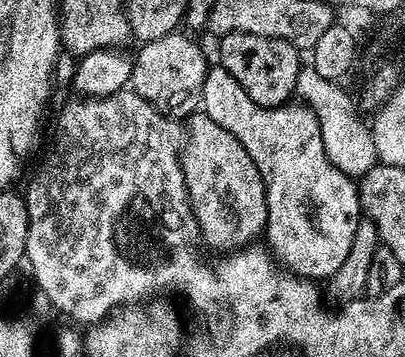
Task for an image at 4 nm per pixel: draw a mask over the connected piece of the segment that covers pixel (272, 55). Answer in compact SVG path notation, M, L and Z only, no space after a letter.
M248 32L223 34L219 42L222 43L218 46L217 61L225 70L232 72L232 76L236 76L236 84L240 84L240 88L244 88L244 92L248 92L248 96L252 96L252 100L256 100L256 104L261 106L284 106L291 101L300 69L300 61L298 62L300 51L298 47L279 38L256 36Z

